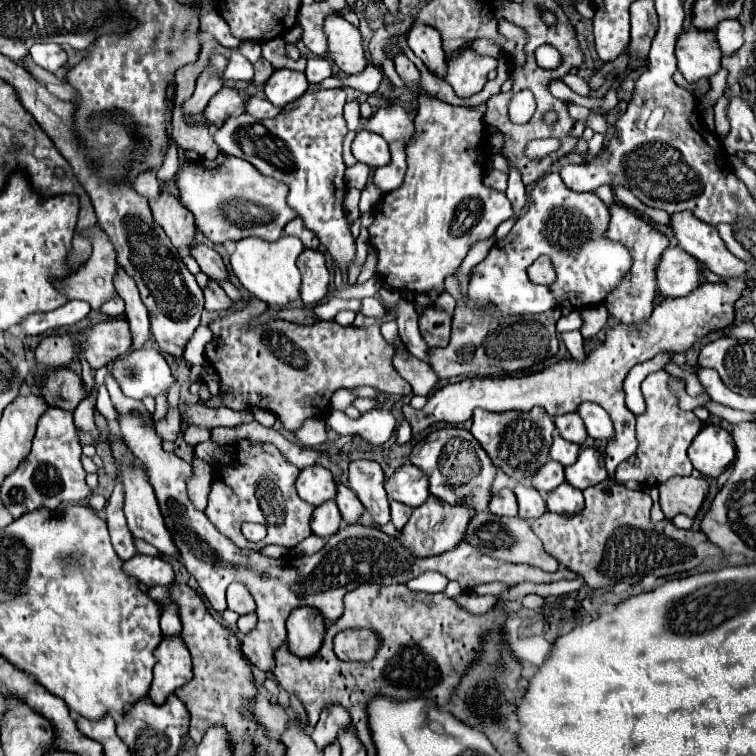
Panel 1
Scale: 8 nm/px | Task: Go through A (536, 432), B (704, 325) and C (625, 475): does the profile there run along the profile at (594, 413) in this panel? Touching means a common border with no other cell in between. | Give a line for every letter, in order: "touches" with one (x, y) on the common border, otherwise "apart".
A: apart
B: touches (603, 410)
C: apart

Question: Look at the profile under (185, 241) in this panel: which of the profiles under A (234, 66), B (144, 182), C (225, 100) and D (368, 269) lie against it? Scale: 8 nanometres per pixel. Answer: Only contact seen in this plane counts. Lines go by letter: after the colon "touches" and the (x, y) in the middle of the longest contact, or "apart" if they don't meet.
A: apart
B: touches (155, 195)
C: apart
D: apart

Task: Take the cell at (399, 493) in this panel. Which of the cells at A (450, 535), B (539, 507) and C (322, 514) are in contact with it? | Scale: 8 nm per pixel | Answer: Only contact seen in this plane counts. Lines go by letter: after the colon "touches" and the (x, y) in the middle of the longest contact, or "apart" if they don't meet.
A: touches (422, 502)
B: apart
C: apart

